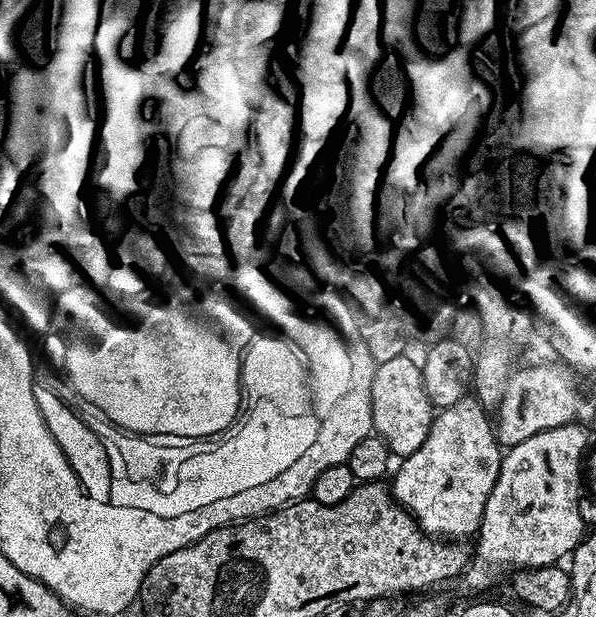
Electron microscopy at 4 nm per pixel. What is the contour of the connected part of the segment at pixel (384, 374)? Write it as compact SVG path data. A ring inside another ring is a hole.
M405 354L378 364L372 379L372 426L375 435L384 439L388 451L396 458L414 454L414 450L426 442L434 415L426 386L422 386L420 364L410 356Z

